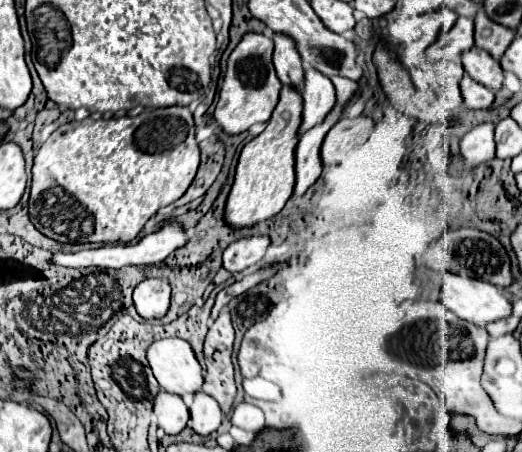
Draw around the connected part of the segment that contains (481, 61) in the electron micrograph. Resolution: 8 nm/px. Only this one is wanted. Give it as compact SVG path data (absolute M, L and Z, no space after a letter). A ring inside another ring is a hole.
M472 47L470 51L464 51L462 55L462 65L464 71L478 83L486 85L492 91L498 91L502 87L504 81L504 71L500 67L500 63L496 59L492 59L492 55L484 53L478 47Z

